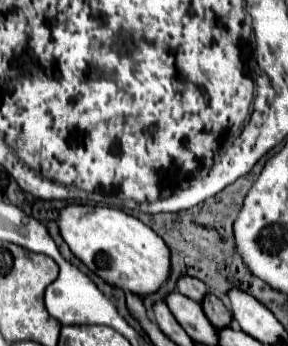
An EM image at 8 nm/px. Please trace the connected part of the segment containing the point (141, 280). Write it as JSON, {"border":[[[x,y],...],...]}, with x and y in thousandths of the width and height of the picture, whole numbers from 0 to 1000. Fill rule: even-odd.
{"border":[[[236,592],[215,604],[201,650],[243,725],[375,824],[500,858],[542,847],[590,801],[590,720],[569,691],[417,604]]]}

